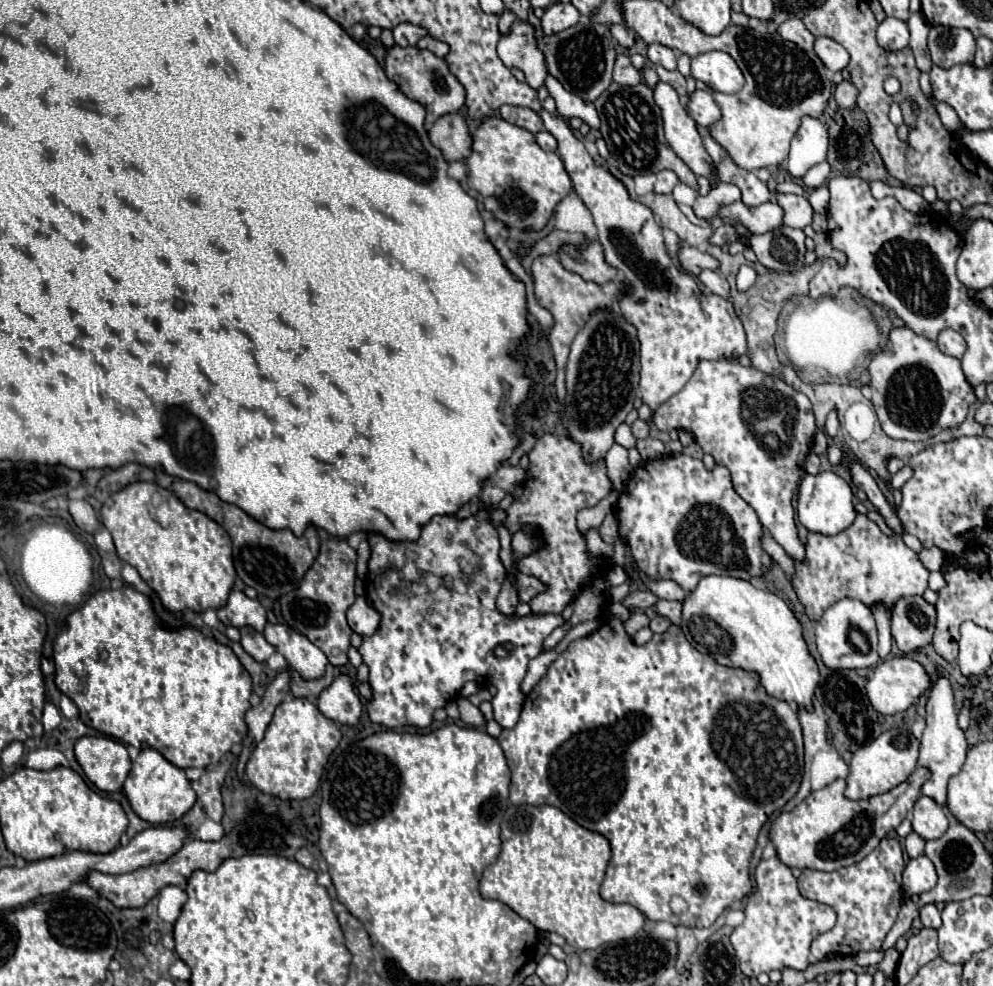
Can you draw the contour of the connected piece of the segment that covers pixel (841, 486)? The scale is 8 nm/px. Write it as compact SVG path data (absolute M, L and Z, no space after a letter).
M821 471L817 475L805 475L797 487L797 519L803 527L823 535L837 535L839 531L847 529L853 519L857 517L853 509L853 491L833 471Z

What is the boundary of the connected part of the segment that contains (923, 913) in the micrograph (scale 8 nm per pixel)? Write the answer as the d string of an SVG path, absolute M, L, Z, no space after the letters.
M933 903L923 905L921 911L919 911L919 917L923 921L923 927L933 927L933 929L941 927L941 913Z

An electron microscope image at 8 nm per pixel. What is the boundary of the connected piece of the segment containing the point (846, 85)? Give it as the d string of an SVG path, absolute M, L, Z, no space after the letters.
M843 81L835 89L835 101L841 109L853 109L857 105L857 87L851 81Z

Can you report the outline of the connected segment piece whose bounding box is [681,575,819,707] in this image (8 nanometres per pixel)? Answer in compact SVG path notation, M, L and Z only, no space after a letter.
M705 575L683 601L681 629L697 651L711 655L721 665L757 671L761 677L761 685L767 689L769 695L783 701L795 701L803 707L811 707L811 697L819 683L817 663L807 651L801 623L795 619L793 611L779 595L757 589L745 579L735 579L727 575Z

